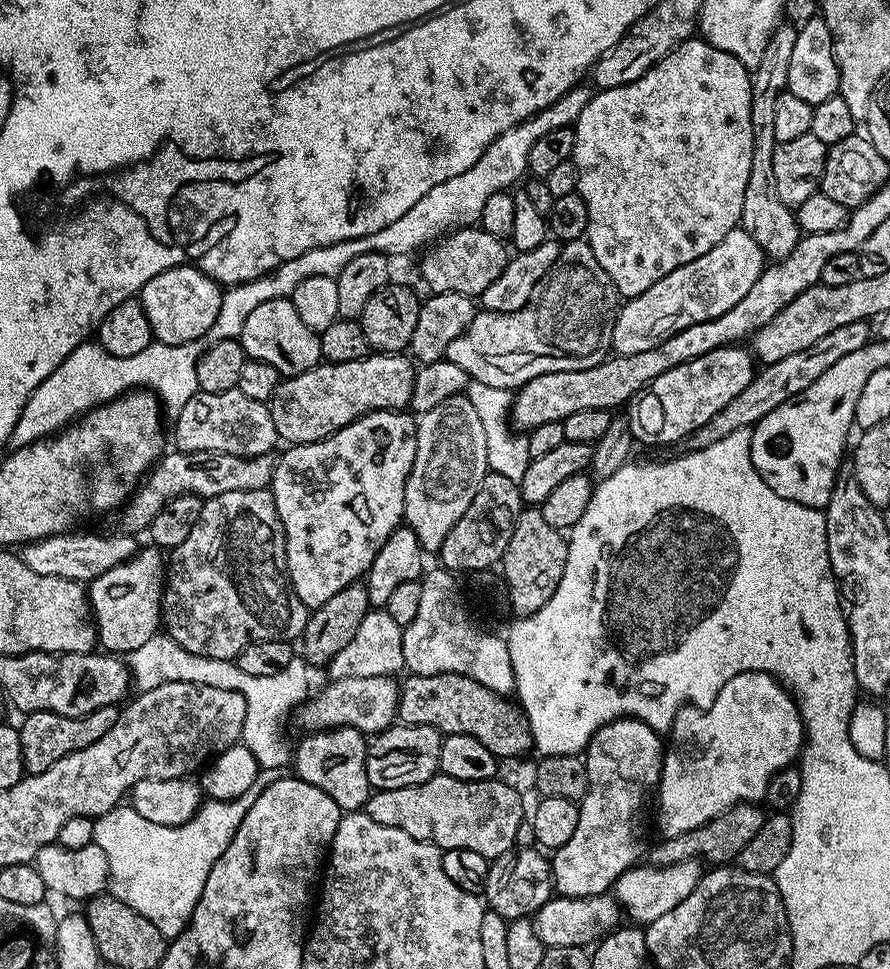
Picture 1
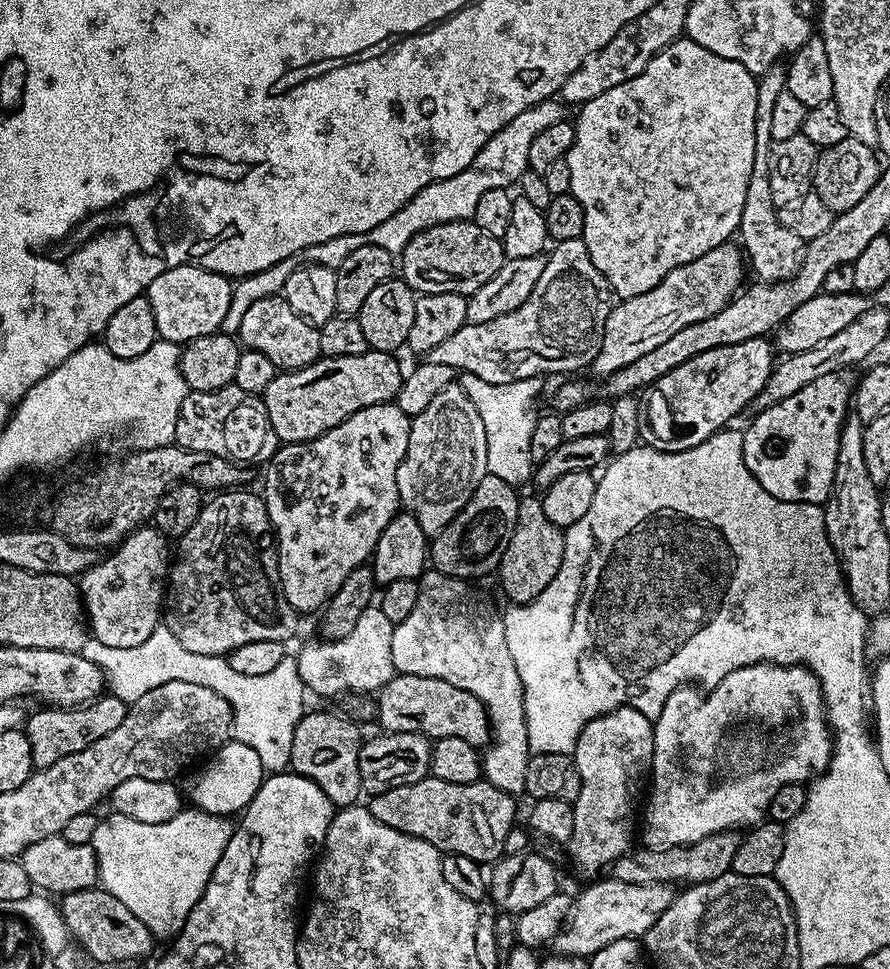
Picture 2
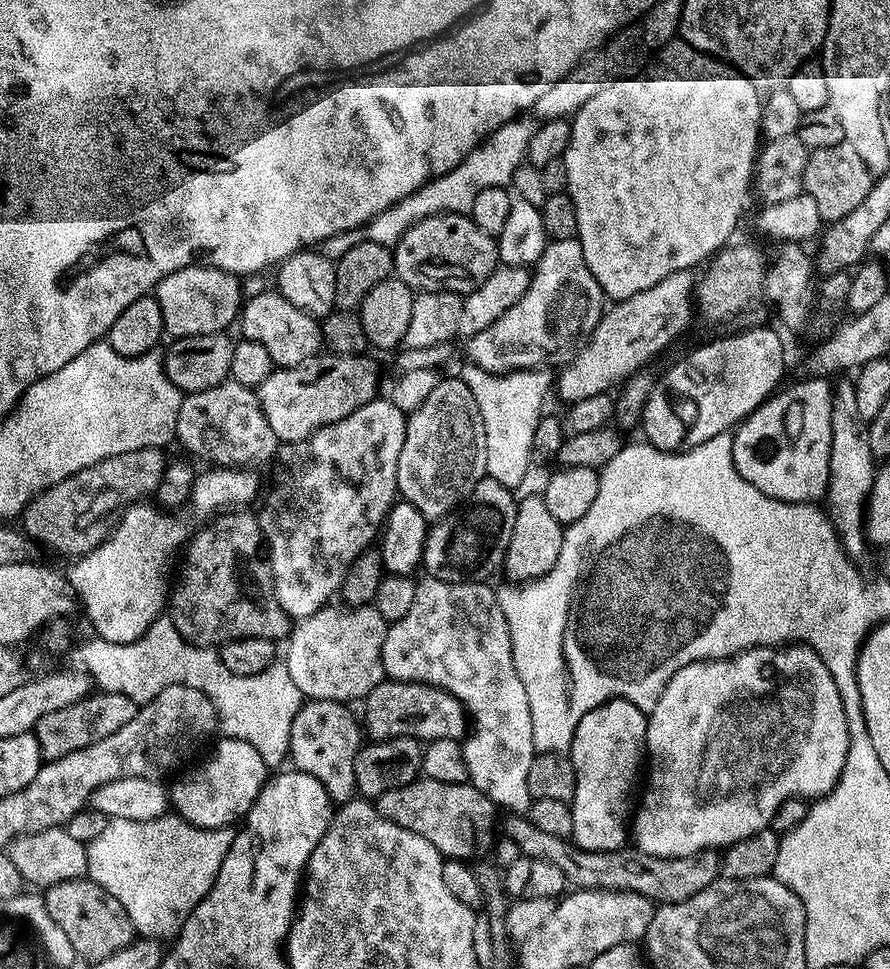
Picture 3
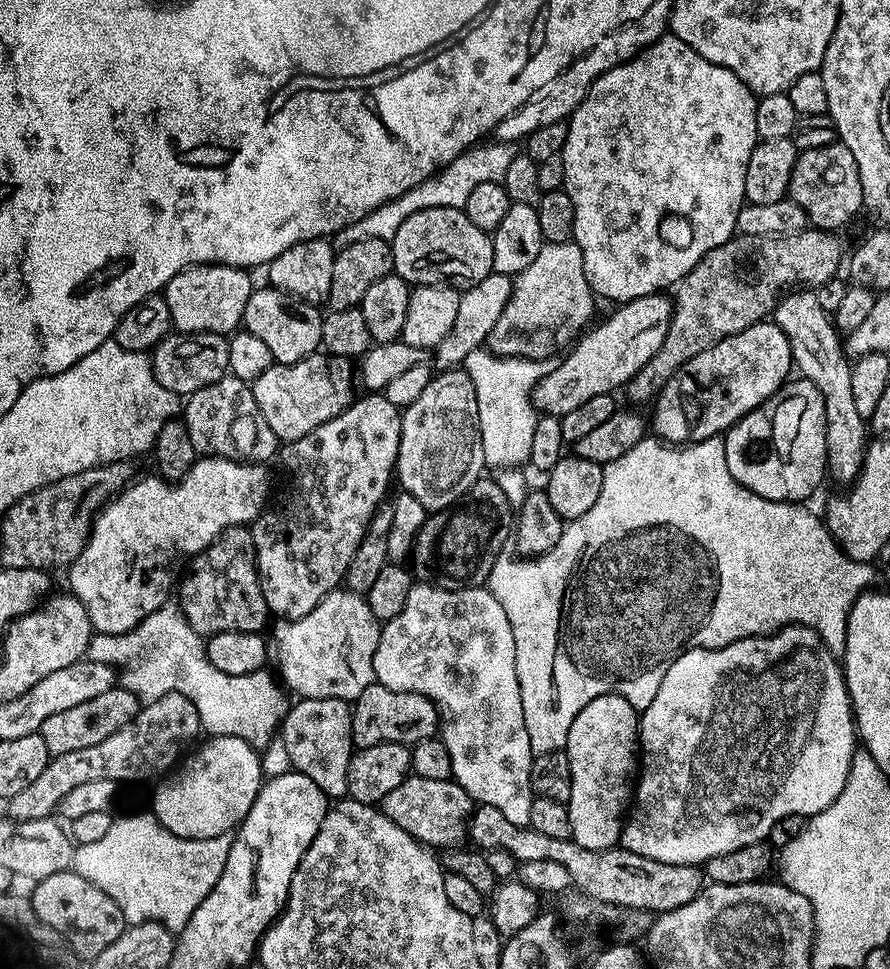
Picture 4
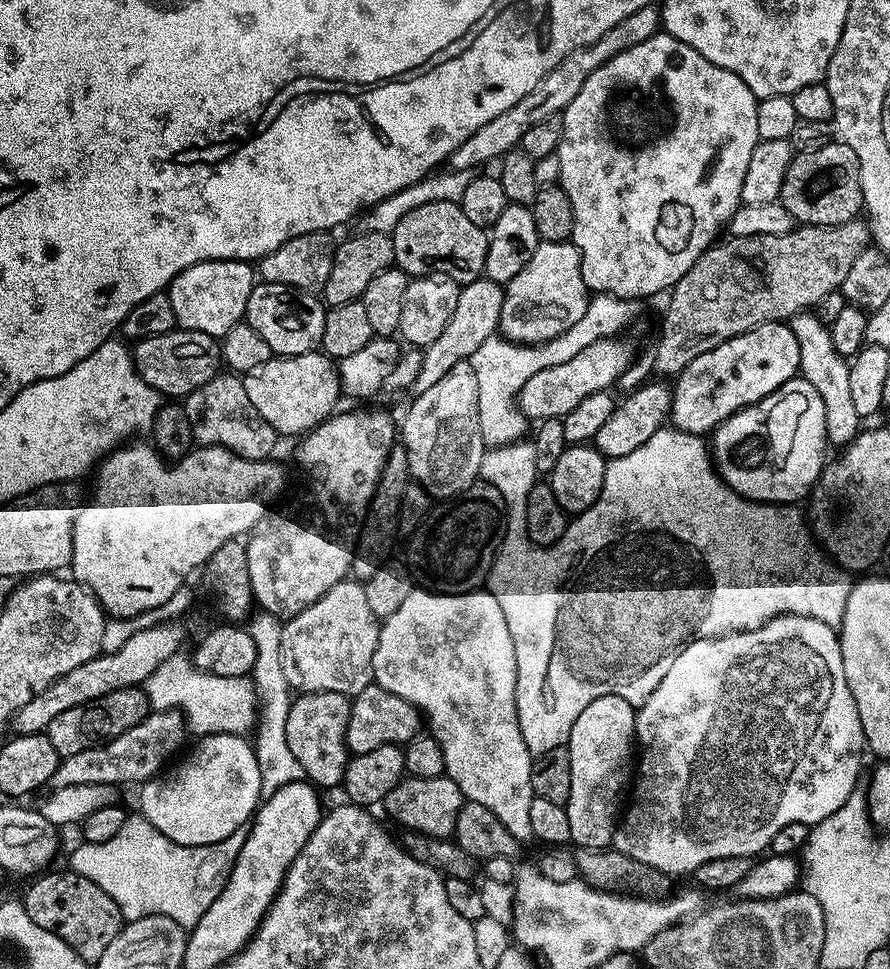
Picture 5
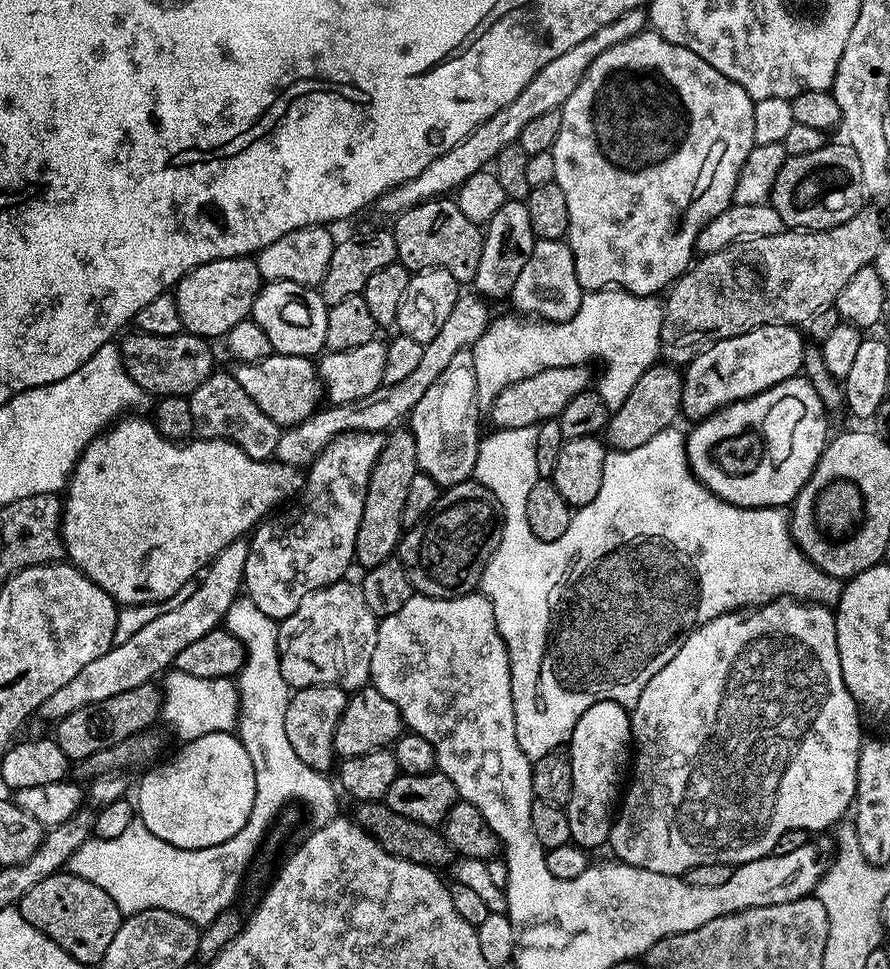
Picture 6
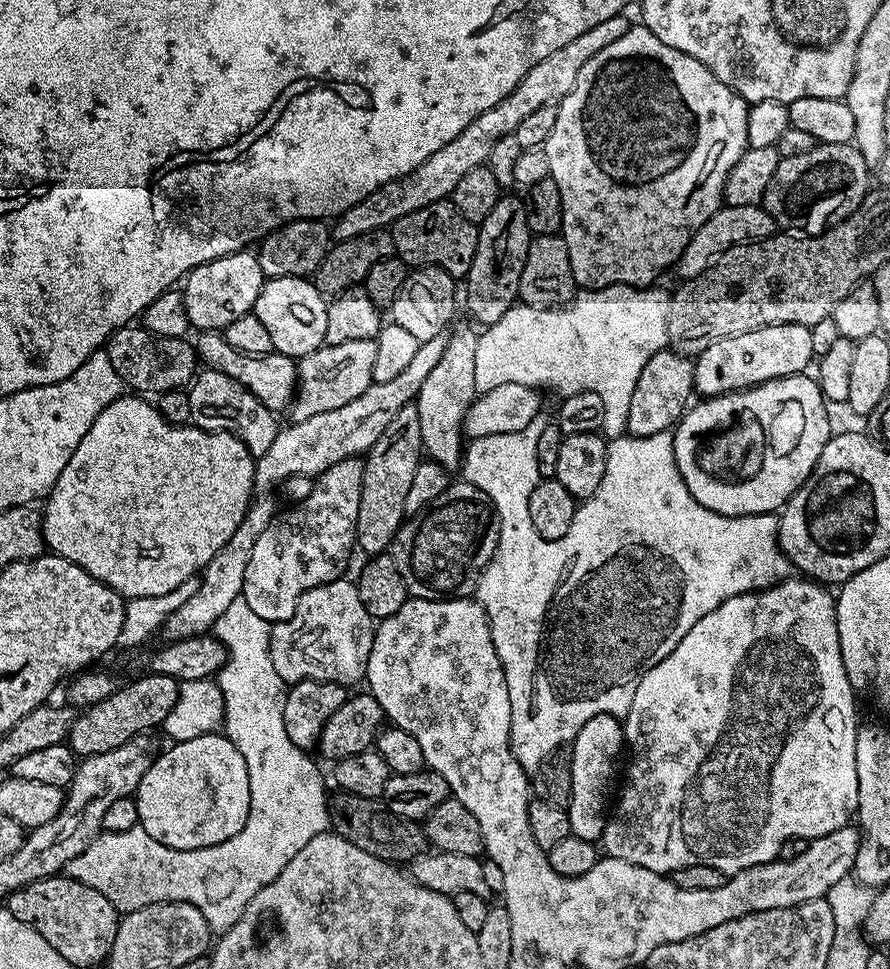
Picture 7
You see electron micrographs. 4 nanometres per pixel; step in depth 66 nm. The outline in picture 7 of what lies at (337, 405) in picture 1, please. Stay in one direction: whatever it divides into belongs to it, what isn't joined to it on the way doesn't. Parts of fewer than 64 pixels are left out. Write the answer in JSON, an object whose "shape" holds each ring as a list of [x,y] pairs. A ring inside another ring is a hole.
{"shape":[[[223,331],[200,332],[194,340],[197,361],[204,368],[213,368],[222,374],[230,374],[234,382],[242,382],[262,406],[266,406],[277,414],[283,413],[291,405],[292,397],[296,394],[298,381],[296,378],[297,361],[291,356],[283,356],[280,352],[272,351],[265,356],[251,356],[242,354],[242,350],[234,350],[230,342],[226,342]]]}

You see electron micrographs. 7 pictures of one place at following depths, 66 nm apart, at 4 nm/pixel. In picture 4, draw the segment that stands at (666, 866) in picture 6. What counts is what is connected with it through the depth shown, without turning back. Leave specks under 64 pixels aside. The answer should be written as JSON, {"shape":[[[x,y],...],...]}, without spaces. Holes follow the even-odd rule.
{"shape":[[[789,626],[769,636],[740,639],[730,646],[692,648],[682,653],[674,662],[674,666],[666,670],[666,678],[662,678],[662,686],[658,686],[654,702],[642,709],[639,717],[638,752],[642,763],[639,765],[638,779],[634,784],[634,803],[627,813],[623,828],[620,829],[619,847],[634,854],[642,854],[654,862],[703,866],[710,858],[730,854],[730,850],[767,841],[771,827],[788,815],[802,815],[807,818],[816,816],[826,810],[826,806],[830,806],[834,798],[838,798],[838,794],[842,794],[846,778],[850,774],[852,755],[858,751],[858,733],[852,714],[852,699],[848,696],[848,686],[844,682],[841,665],[835,653],[829,651],[821,642],[820,635],[812,628]]]}

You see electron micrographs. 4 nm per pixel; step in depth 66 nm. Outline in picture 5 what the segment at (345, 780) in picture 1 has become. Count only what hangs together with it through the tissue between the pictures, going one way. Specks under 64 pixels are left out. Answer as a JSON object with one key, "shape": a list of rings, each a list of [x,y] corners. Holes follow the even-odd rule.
{"shape":[[[305,692],[293,699],[290,710],[286,714],[286,743],[289,744],[294,758],[298,758],[298,766],[302,766],[305,777],[317,789],[339,789],[343,785],[346,766],[350,759],[350,753],[346,746],[346,722],[350,722],[351,709],[351,699],[337,692]]]}

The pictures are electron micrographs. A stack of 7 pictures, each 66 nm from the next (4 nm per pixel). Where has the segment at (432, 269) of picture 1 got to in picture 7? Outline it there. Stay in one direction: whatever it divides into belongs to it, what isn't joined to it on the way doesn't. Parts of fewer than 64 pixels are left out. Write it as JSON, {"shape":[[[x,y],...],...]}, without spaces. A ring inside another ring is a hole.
{"shape":[[[451,199],[422,206],[422,210],[406,214],[406,218],[398,218],[398,222],[391,225],[390,231],[396,247],[395,255],[405,264],[441,268],[457,278],[467,277],[480,237],[479,227],[462,218],[462,214],[458,214],[458,210],[452,205]]]}

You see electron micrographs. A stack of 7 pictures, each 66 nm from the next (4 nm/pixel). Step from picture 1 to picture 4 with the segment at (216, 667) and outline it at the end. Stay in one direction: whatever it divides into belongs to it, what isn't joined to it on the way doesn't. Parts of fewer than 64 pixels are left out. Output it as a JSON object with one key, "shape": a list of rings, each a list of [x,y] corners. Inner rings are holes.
{"shape":[[[178,602],[163,604],[160,611],[147,615],[140,624],[151,619],[161,618],[170,612],[172,632],[152,638],[148,648],[132,652],[128,660],[110,660],[108,665],[121,668],[121,687],[130,690],[141,702],[141,705],[156,702],[166,694],[180,693],[194,702],[198,710],[201,727],[212,736],[242,738],[258,752],[262,752],[277,737],[279,727],[283,724],[285,714],[290,707],[285,689],[270,674],[269,669],[255,671],[248,675],[225,674],[214,667],[208,656],[205,637],[200,636],[186,622]]]}

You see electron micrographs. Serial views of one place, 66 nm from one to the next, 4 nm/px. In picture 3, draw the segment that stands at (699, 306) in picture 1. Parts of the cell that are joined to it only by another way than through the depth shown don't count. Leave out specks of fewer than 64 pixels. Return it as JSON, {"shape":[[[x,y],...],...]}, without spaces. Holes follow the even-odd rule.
{"shape":[[[691,271],[675,272],[670,278],[662,278],[658,286],[650,286],[650,290],[642,290],[625,300],[615,301],[601,316],[598,326],[588,337],[586,343],[576,353],[569,364],[559,369],[554,380],[554,392],[564,399],[565,405],[578,402],[582,398],[590,398],[590,394],[611,393],[613,389],[624,383],[629,376],[641,371],[651,356],[656,356],[684,327],[692,316],[694,318],[694,280]]]}

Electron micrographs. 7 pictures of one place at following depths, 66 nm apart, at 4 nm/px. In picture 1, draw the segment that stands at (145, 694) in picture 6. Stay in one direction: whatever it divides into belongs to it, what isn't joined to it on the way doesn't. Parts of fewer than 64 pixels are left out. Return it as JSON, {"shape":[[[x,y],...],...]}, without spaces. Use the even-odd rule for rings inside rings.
{"shape":[[[115,704],[102,706],[102,710],[94,710],[85,716],[63,716],[53,712],[29,712],[23,717],[24,725],[19,725],[20,741],[22,742],[22,758],[24,759],[24,770],[27,775],[42,774],[58,762],[58,758],[66,758],[66,754],[74,754],[78,750],[86,750],[114,722],[118,722],[121,709]]]}

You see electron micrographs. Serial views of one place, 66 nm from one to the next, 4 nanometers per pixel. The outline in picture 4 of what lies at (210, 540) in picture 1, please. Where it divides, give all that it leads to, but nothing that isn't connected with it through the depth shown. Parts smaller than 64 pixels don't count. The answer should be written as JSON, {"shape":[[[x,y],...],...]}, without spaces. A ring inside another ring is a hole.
{"shape":[[[247,527],[226,529],[213,544],[201,550],[191,564],[192,573],[181,584],[179,581],[178,596],[180,592],[180,597],[178,600],[186,622],[194,628],[197,634],[207,638],[214,634],[226,634],[227,632],[263,633],[265,631],[264,627],[267,626],[268,620],[270,621],[270,613],[258,578],[252,533]]]}

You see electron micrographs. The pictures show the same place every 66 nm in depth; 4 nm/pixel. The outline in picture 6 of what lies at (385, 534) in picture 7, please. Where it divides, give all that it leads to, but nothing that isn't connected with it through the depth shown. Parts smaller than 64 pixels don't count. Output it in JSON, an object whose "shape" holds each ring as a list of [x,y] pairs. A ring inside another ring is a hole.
{"shape":[[[396,426],[384,436],[384,445],[382,446],[382,454],[378,454],[378,462],[374,462],[374,470],[370,474],[370,486],[366,486],[366,506],[362,506],[362,522],[358,526],[358,538],[354,542],[354,550],[356,551],[354,560],[357,565],[361,564],[361,569],[367,570],[378,566],[378,562],[386,562],[393,559],[394,553],[400,547],[400,538],[405,531],[404,507],[406,506],[406,494],[410,494],[410,481],[414,479],[414,474],[418,471],[416,463],[418,462],[418,450],[414,450],[414,434],[411,427]]]}

